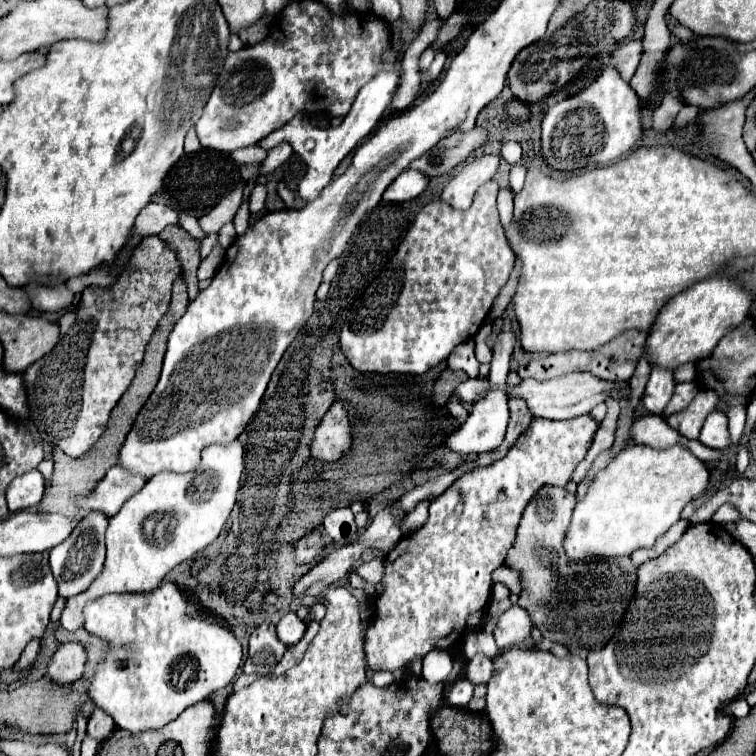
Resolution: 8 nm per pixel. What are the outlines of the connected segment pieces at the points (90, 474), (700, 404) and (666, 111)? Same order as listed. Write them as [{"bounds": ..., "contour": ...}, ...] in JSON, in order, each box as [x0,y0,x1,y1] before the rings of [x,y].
[{"bounds":[38,277,188,517],"contour":[[[178,277],[178,281],[174,283],[174,289],[172,289],[172,301],[170,301],[170,309],[168,313],[160,319],[158,323],[158,329],[154,331],[148,347],[146,347],[146,355],[144,355],[144,361],[142,365],[138,367],[136,371],[136,377],[132,381],[132,385],[128,387],[126,395],[120,399],[120,403],[112,409],[112,415],[110,415],[110,421],[106,425],[106,431],[102,433],[102,437],[96,441],[96,445],[82,457],[82,459],[72,459],[68,455],[64,455],[64,451],[60,451],[58,447],[54,447],[54,473],[50,477],[50,483],[46,485],[46,493],[38,505],[40,513],[60,513],[64,517],[74,517],[80,515],[80,507],[76,507],[76,497],[84,497],[88,495],[88,491],[92,491],[92,487],[96,487],[96,483],[106,475],[106,471],[116,465],[116,459],[118,459],[118,451],[120,451],[120,445],[124,445],[124,439],[128,435],[128,431],[132,429],[132,423],[138,415],[138,411],[142,409],[142,405],[148,401],[150,393],[154,391],[156,383],[158,383],[158,377],[160,377],[160,369],[162,369],[162,359],[164,359],[164,353],[166,353],[166,343],[168,343],[168,335],[172,331],[172,327],[176,325],[176,321],[184,315],[188,307],[188,295],[186,295],[186,283],[182,277]]]},{"bounds":[666,389,718,439],"contour":[[[702,389],[686,409],[666,417],[666,423],[686,439],[698,439],[704,419],[716,409],[716,403],[718,403],[716,393]]]},{"bounds":[652,91,684,131],"contour":[[[674,91],[666,93],[662,105],[654,111],[652,129],[654,131],[666,131],[666,129],[670,129],[674,119],[676,119],[676,115],[678,115],[678,111],[682,109],[682,105],[684,105],[684,99],[680,99],[680,95],[674,95]]]}]

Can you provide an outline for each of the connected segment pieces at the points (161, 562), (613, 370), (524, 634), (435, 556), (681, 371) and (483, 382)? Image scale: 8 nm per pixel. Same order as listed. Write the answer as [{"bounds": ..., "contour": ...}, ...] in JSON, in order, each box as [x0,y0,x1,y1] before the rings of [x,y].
[{"bounds":[60,439,244,631],"contour":[[[240,439],[226,445],[208,445],[202,451],[200,469],[194,473],[162,471],[132,495],[122,509],[110,517],[106,531],[106,563],[88,591],[66,601],[60,625],[66,631],[84,627],[84,605],[104,593],[150,591],[164,575],[208,547],[222,531],[240,489],[244,471],[244,445]]]},{"bounds":[518,329,648,381],"contour":[[[632,329],[632,331],[622,333],[620,337],[612,339],[610,343],[606,343],[600,349],[594,349],[594,351],[562,351],[562,353],[556,353],[556,355],[548,355],[544,359],[534,359],[528,365],[522,365],[518,369],[518,375],[522,379],[532,377],[532,379],[544,381],[544,379],[566,375],[566,373],[588,371],[588,373],[594,373],[594,375],[598,375],[602,379],[612,379],[612,381],[616,381],[616,379],[630,379],[634,375],[634,369],[636,369],[636,363],[638,363],[640,355],[644,353],[646,337],[648,337],[648,331]]]},{"bounds":[494,605,532,651],"contour":[[[514,605],[514,609],[508,609],[506,613],[500,615],[498,625],[494,629],[494,639],[496,645],[504,651],[524,639],[530,637],[532,631],[532,619],[526,609]]]},{"bounds":[364,415,598,673],"contour":[[[578,415],[564,421],[532,417],[524,437],[516,439],[514,447],[510,447],[504,459],[464,473],[438,499],[432,501],[426,525],[408,537],[402,537],[392,553],[388,553],[384,559],[384,575],[380,579],[384,591],[374,599],[374,619],[364,633],[366,663],[372,671],[396,673],[406,669],[414,659],[424,657],[428,651],[450,649],[464,637],[466,619],[472,613],[484,609],[490,599],[492,573],[504,563],[506,553],[516,539],[516,527],[526,503],[544,485],[568,485],[576,465],[586,457],[596,429],[598,423],[590,415]]]},{"bounds":[676,363,696,383],"contour":[[[688,363],[688,365],[684,365],[684,367],[678,367],[678,369],[676,369],[676,383],[692,381],[692,379],[694,379],[694,371],[696,371],[696,365],[694,365],[694,363]]]},{"bounds":[454,379,492,403],"contour":[[[468,379],[468,381],[462,381],[462,383],[456,387],[454,393],[456,393],[462,401],[474,403],[476,399],[484,397],[490,389],[492,389],[492,385],[488,383],[488,379]]]}]

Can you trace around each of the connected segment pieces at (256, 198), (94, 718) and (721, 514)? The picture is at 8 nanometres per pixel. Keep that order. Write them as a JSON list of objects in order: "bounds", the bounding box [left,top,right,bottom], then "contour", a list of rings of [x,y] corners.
[{"bounds":[250,185,266,215],"contour":[[[256,185],[250,193],[250,215],[260,213],[266,203],[266,185]]]},{"bounds":[88,707,114,741],"contour":[[[96,707],[88,721],[88,735],[94,737],[96,741],[104,741],[112,733],[112,729],[114,729],[114,719],[106,711]]]},{"bounds":[712,503,740,525],"contour":[[[724,503],[724,505],[714,513],[712,519],[714,519],[716,523],[724,525],[724,523],[728,523],[728,521],[740,521],[740,513],[738,513],[738,509],[736,509],[734,505]]]}]

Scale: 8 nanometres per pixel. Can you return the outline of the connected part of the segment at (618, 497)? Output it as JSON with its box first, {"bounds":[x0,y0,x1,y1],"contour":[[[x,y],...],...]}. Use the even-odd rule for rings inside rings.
{"bounds":[564,443,710,561],"contour":[[[680,443],[666,449],[652,449],[648,445],[632,445],[614,457],[604,471],[592,481],[588,495],[582,503],[574,507],[572,525],[568,529],[564,547],[572,561],[586,557],[616,557],[630,555],[640,547],[652,547],[654,541],[664,535],[678,519],[684,505],[696,499],[710,481],[710,469],[704,461],[692,455],[690,449],[680,447]]]}

